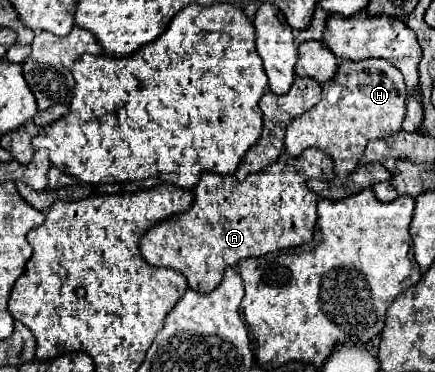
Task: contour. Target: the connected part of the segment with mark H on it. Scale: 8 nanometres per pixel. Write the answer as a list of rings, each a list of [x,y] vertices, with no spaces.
[[[368,58],[360,62],[342,60],[336,76],[322,84],[322,100],[292,120],[286,128],[284,150],[292,156],[300,156],[306,148],[320,148],[334,160],[334,172],[338,178],[348,178],[358,166],[364,148],[370,140],[386,138],[402,130],[406,112],[406,86],[400,70],[380,58]]]

